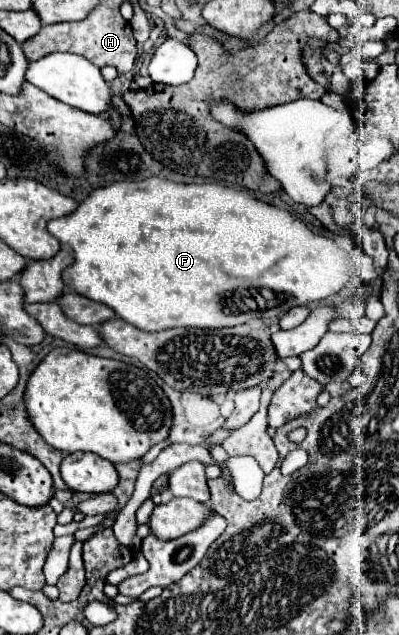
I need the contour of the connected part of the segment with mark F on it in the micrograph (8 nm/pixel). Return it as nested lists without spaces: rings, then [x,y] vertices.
[[[160,177],[114,181],[90,191],[74,213],[48,221],[46,229],[74,253],[74,263],[62,271],[62,281],[78,295],[108,305],[116,317],[144,331],[170,327],[220,329],[258,317],[278,317],[296,305],[322,301],[358,277],[350,255],[332,239],[314,235],[284,209],[218,183],[184,185]]]

